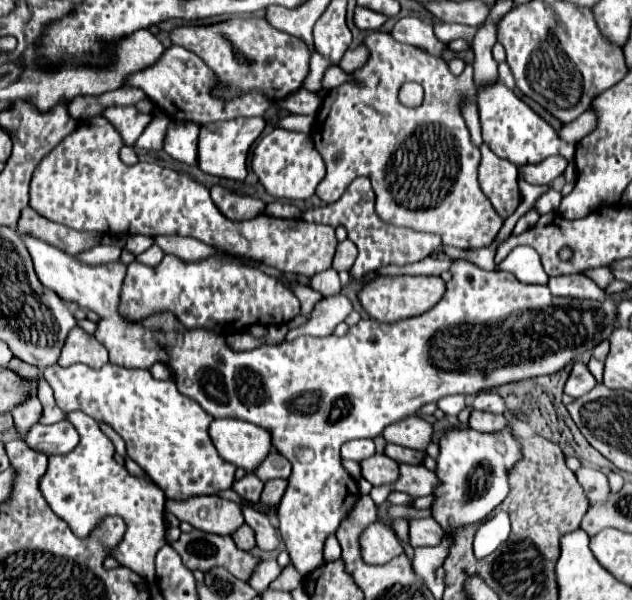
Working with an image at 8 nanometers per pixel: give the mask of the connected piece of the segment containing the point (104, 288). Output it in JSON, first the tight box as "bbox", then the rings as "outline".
{"bbox":[21,235,615,575],"outline":[[[21,235],[29,253],[31,253],[31,259],[33,259],[33,265],[35,265],[35,273],[39,277],[39,281],[53,289],[63,301],[71,301],[71,303],[77,303],[79,307],[83,309],[89,309],[93,313],[99,315],[99,321],[97,321],[97,329],[95,329],[95,339],[99,343],[103,343],[109,351],[109,363],[113,365],[119,365],[119,367],[127,367],[127,369],[149,369],[153,363],[163,363],[171,369],[173,373],[173,381],[179,389],[179,393],[191,397],[193,401],[197,401],[211,417],[219,419],[219,417],[237,417],[237,419],[245,419],[265,431],[269,431],[271,435],[271,443],[273,447],[289,459],[293,471],[291,471],[291,477],[289,477],[289,487],[279,503],[279,535],[281,535],[281,541],[285,543],[287,547],[287,553],[291,555],[291,563],[293,567],[301,573],[301,575],[309,575],[311,571],[315,571],[317,567],[323,565],[323,543],[329,535],[333,535],[339,527],[339,523],[343,521],[343,517],[347,515],[347,511],[351,509],[351,503],[355,503],[355,499],[359,497],[359,489],[357,489],[357,483],[351,479],[351,475],[343,469],[341,465],[341,457],[339,457],[339,447],[349,441],[349,439],[371,439],[371,437],[377,437],[383,433],[383,429],[391,423],[397,423],[399,419],[405,419],[409,415],[415,415],[425,403],[433,403],[437,401],[439,397],[443,395],[477,395],[479,391],[483,389],[491,389],[491,387],[497,387],[497,385],[505,385],[505,383],[511,383],[511,381],[519,381],[519,379],[529,379],[529,377],[539,377],[539,375],[551,375],[551,373],[557,373],[559,369],[563,369],[571,359],[579,357],[581,353],[585,351],[591,351],[599,341],[607,339],[611,333],[613,333],[613,325],[615,325],[615,303],[613,301],[603,301],[603,303],[595,303],[595,301],[589,301],[589,299],[571,299],[571,297],[553,297],[549,287],[545,285],[527,285],[527,283],[521,283],[517,281],[515,275],[507,273],[507,271],[485,271],[485,269],[479,269],[477,265],[469,263],[469,261],[453,261],[451,265],[451,273],[453,273],[453,279],[447,283],[447,291],[443,295],[443,299],[431,307],[427,313],[423,315],[417,315],[417,317],[409,317],[409,319],[403,319],[403,321],[397,321],[397,323],[391,323],[391,325],[385,325],[385,323],[379,323],[375,319],[361,319],[357,325],[349,327],[347,335],[343,337],[335,337],[335,335],[329,335],[329,337],[297,337],[293,341],[283,341],[281,345],[271,345],[271,347],[259,347],[259,349],[253,349],[253,351],[233,351],[225,337],[215,333],[215,331],[209,331],[209,329],[189,329],[185,325],[179,323],[179,319],[175,319],[175,315],[171,311],[165,311],[165,313],[157,313],[157,315],[149,315],[141,321],[129,321],[127,317],[123,317],[119,313],[119,299],[121,299],[121,285],[123,285],[123,279],[125,279],[125,265],[121,261],[115,261],[115,263],[105,263],[105,265],[85,265],[81,263],[79,259],[75,259],[73,255],[67,255],[63,251],[59,251],[57,247],[51,247],[47,243],[39,243],[37,239],[31,239],[29,235]]]}

